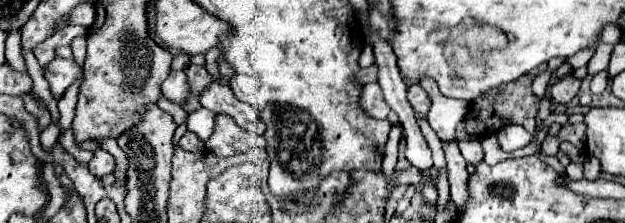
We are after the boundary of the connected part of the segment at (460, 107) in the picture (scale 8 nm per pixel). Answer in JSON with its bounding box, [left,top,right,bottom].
[419,79,469,141]

